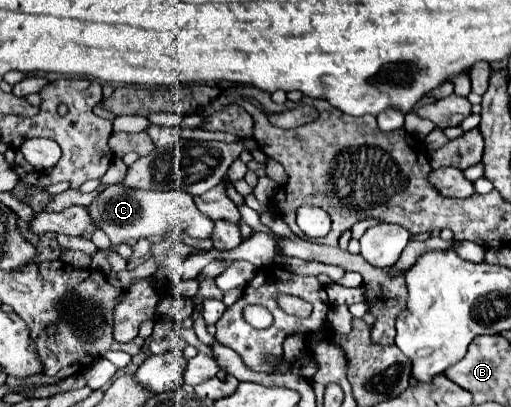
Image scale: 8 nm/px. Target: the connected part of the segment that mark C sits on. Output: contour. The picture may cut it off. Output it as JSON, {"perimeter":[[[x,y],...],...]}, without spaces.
{"perimeter":[[[112,184],[104,188],[92,204],[86,206],[92,222],[106,232],[112,244],[120,244],[128,238],[150,238],[150,236],[164,236],[176,230],[188,232],[192,238],[210,238],[214,222],[198,212],[194,200],[188,192],[182,190],[128,190],[122,184]]]}

